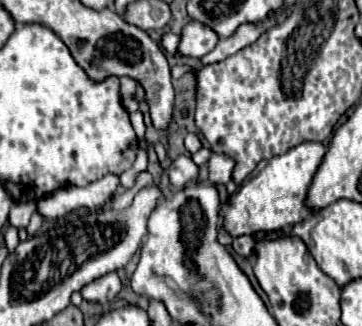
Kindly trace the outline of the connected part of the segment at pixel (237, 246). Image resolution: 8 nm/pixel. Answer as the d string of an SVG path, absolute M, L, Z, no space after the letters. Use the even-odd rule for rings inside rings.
M243 235L243 237L235 237L233 239L233 249L243 255L249 257L253 253L253 237L251 235Z

